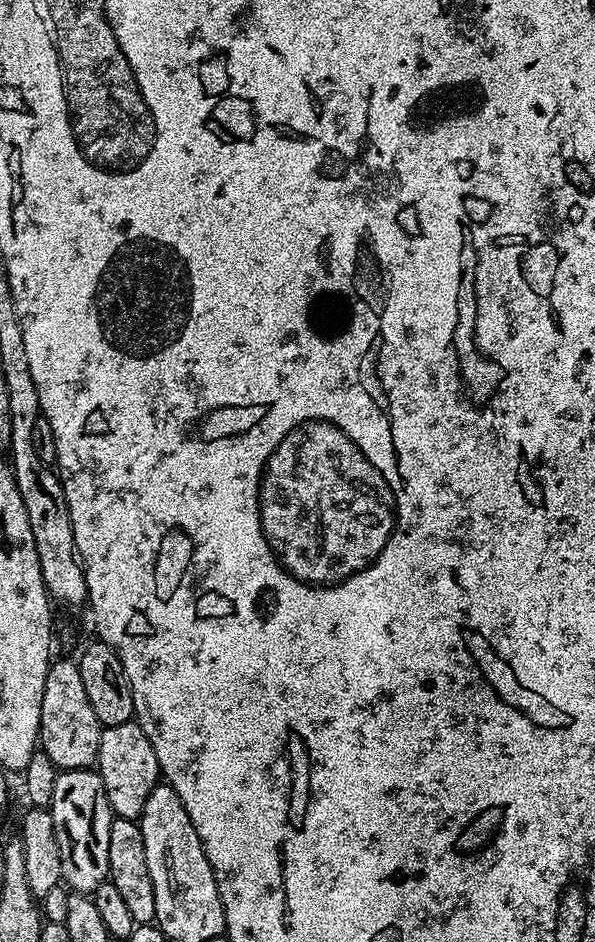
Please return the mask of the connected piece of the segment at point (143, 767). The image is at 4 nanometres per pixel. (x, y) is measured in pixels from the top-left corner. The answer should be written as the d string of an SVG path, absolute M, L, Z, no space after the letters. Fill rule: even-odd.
M135 722L104 728L100 733L96 764L113 813L121 820L139 821L146 798L161 779L158 758L154 754L154 746L150 746L150 738L146 738Z

